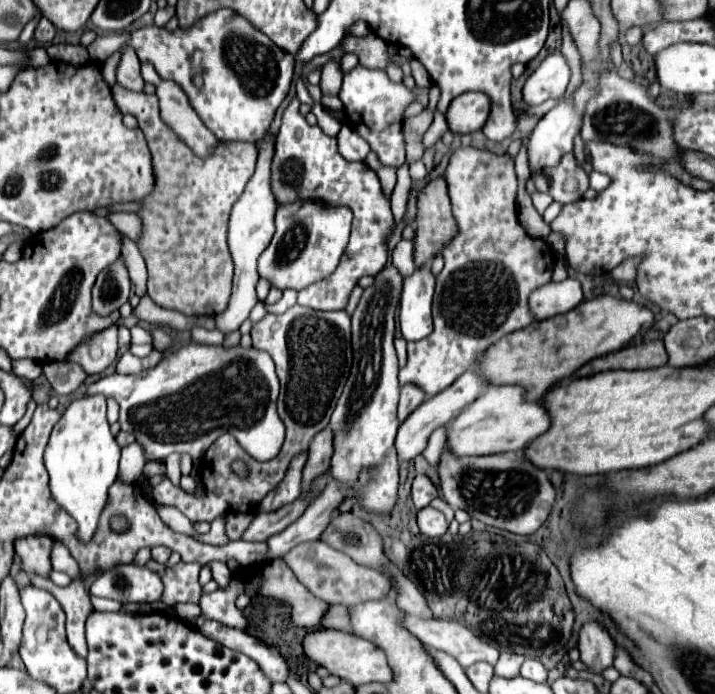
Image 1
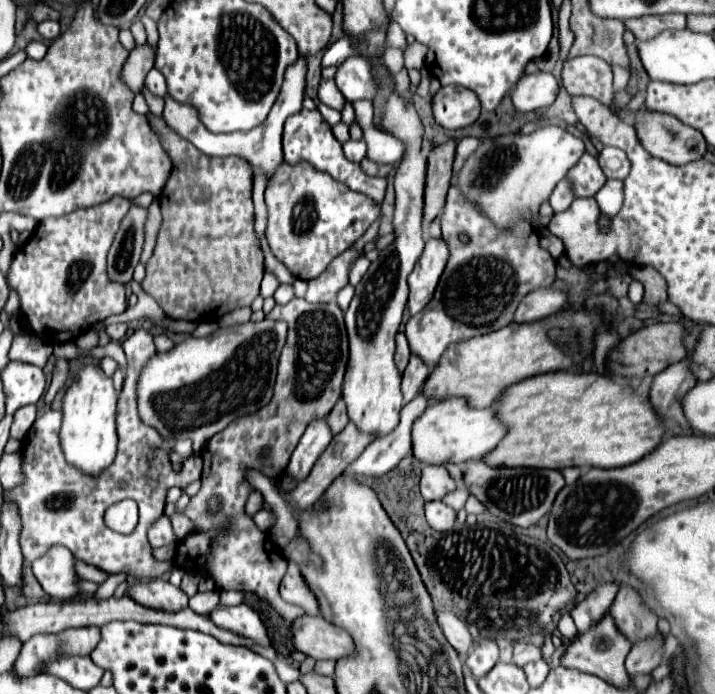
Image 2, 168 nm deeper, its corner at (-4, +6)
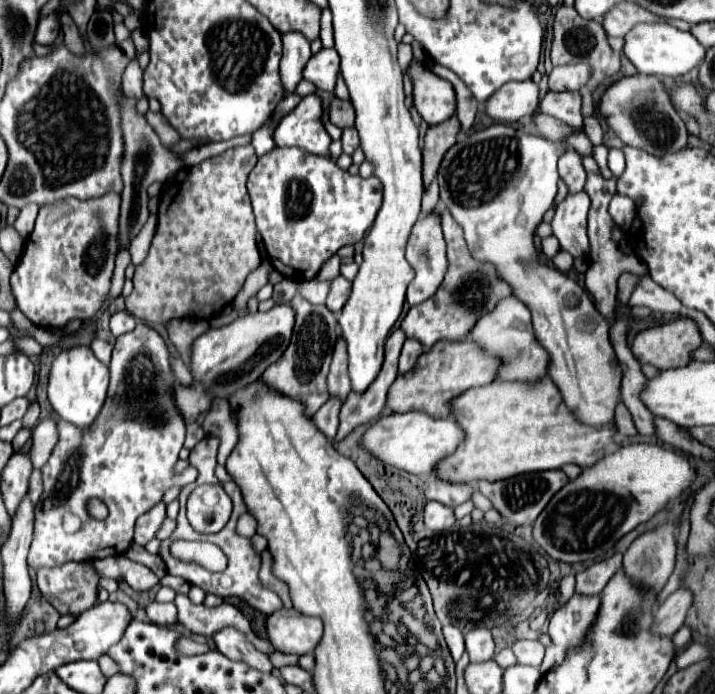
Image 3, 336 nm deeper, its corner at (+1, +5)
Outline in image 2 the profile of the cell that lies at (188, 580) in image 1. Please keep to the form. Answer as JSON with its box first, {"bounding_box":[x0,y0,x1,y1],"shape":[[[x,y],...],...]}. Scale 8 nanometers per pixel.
{"bounding_box":[190,591,220,615],"shape":[[[210,591],[210,593],[196,593],[192,599],[190,599],[190,607],[196,611],[196,613],[202,613],[202,615],[208,615],[220,601],[220,591]]]}

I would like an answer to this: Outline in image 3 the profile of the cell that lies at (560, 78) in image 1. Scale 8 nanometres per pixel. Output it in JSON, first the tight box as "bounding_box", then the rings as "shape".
{"bounding_box":[485,80,539,122],"shape":[[[533,80],[503,84],[485,104],[485,112],[499,122],[517,122],[539,106],[539,86]]]}

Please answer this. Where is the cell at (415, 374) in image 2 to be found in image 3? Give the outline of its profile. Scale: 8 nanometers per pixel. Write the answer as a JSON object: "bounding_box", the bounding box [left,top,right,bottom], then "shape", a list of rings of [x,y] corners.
{"bounding_box":[399,338,423,376],"shape":[[[411,338],[405,340],[401,358],[399,358],[399,374],[403,376],[403,374],[411,372],[417,366],[417,360],[421,354],[423,354],[423,346],[419,346],[419,342],[411,342]]]}

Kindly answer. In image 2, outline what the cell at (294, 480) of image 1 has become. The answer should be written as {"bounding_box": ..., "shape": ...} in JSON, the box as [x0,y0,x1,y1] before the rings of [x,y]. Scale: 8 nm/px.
{"bounding_box":[286,419,332,481],"shape":[[[326,419],[312,421],[312,425],[308,425],[298,447],[292,453],[292,459],[286,467],[288,473],[298,481],[306,479],[310,469],[314,467],[316,459],[324,453],[324,449],[330,445],[330,441],[332,441],[332,431],[328,429]]]}

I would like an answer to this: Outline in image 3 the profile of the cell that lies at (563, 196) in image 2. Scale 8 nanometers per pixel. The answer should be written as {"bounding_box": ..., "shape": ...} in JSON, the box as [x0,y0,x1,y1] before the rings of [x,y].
{"bounding_box":[559,150,585,194],"shape":[[[569,150],[567,156],[559,160],[559,174],[567,184],[569,194],[577,194],[583,190],[585,182],[585,168],[581,166],[581,156],[575,150]]]}

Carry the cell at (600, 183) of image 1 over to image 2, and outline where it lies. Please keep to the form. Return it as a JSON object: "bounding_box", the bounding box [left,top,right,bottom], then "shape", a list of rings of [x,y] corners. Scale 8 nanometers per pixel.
{"bounding_box":[598,147,630,179],"shape":[[[604,147],[598,155],[598,163],[608,179],[626,179],[630,173],[630,161],[616,147]]]}

